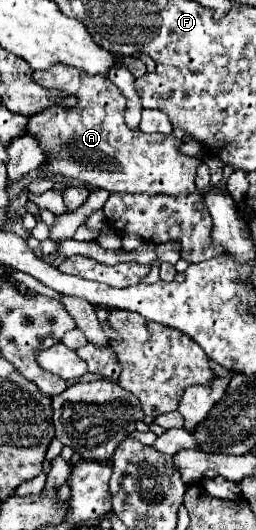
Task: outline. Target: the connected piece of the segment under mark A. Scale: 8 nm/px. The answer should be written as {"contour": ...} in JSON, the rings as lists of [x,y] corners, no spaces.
{"contour":[[[58,64],[50,70],[34,72],[34,82],[38,82],[44,88],[66,90],[78,100],[74,108],[50,106],[48,110],[40,114],[30,116],[26,132],[34,134],[42,150],[46,152],[48,160],[42,164],[42,168],[46,168],[50,176],[64,176],[68,180],[80,180],[88,188],[104,188],[108,192],[130,192],[130,194],[134,192],[146,192],[146,194],[192,194],[196,192],[194,178],[196,178],[196,168],[200,166],[200,160],[180,154],[178,148],[182,140],[170,134],[144,134],[140,130],[130,130],[124,124],[126,98],[106,76],[88,76],[78,68]]]}

